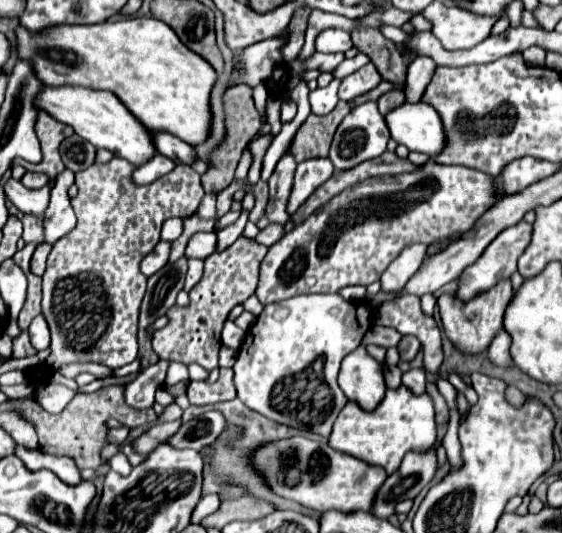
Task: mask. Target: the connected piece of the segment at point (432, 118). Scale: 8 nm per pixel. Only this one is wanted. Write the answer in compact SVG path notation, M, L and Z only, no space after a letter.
M424 100L398 106L386 116L386 124L392 138L398 144L404 144L408 150L424 152L434 158L444 148L446 136L440 114Z

